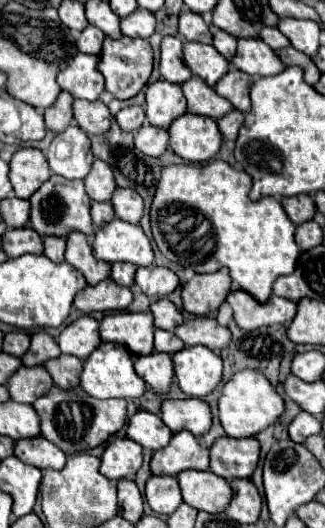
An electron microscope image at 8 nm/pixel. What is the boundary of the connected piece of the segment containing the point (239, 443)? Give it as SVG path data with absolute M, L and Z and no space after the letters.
M218 438L210 448L210 470L228 482L250 478L260 460L256 438Z

